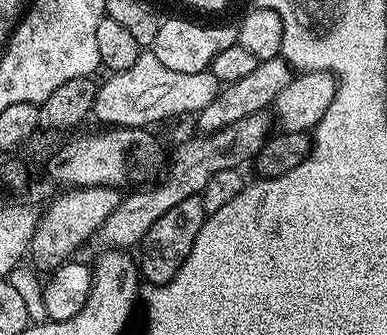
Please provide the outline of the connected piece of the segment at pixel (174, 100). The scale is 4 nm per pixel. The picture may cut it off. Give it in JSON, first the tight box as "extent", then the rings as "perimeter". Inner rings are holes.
{"extent":[93,50,219,128],"perimeter":[[[142,50],[140,57],[131,65],[131,69],[114,71],[108,76],[106,83],[102,82],[97,88],[97,96],[93,102],[93,115],[101,122],[101,125],[114,127],[143,127],[148,128],[149,123],[161,123],[164,119],[173,119],[176,115],[193,115],[204,112],[205,107],[215,101],[219,90],[217,78],[207,71],[199,73],[175,73],[175,69],[167,69],[159,61],[159,57],[153,55],[152,50]]]}

